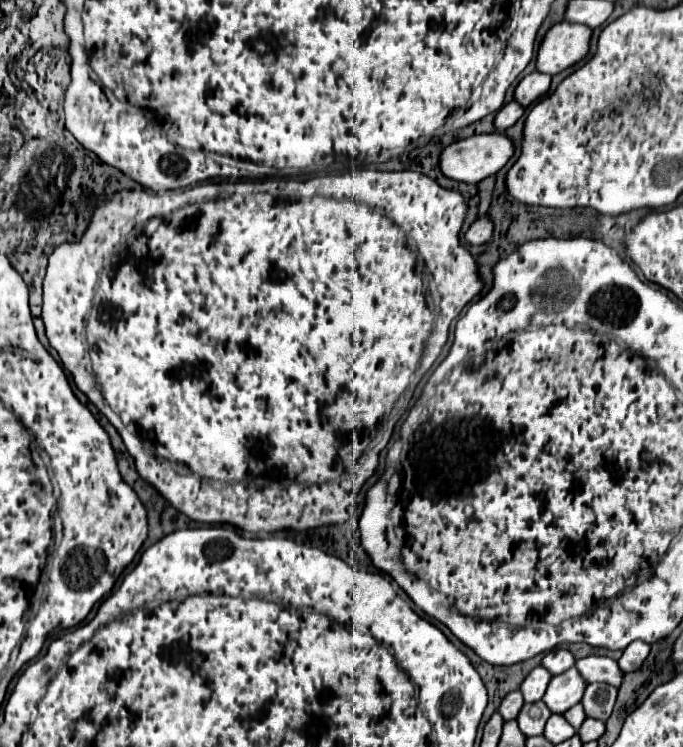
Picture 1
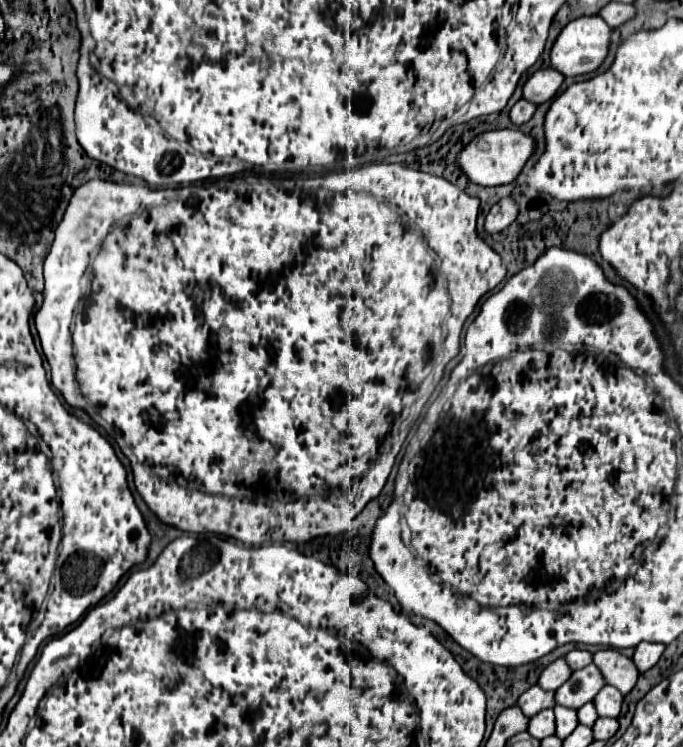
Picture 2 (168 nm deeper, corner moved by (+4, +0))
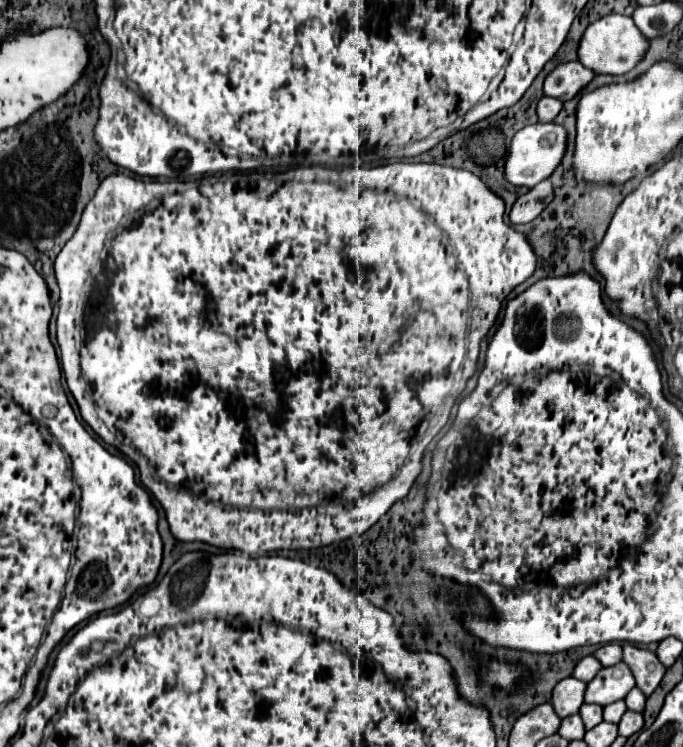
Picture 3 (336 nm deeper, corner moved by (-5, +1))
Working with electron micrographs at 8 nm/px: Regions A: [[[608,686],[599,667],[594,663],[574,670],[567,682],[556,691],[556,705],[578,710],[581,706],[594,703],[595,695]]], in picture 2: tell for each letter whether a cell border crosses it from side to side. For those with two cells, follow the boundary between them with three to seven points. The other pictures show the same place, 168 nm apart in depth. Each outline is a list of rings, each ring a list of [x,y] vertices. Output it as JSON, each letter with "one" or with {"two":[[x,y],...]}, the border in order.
{"A":"one"}

